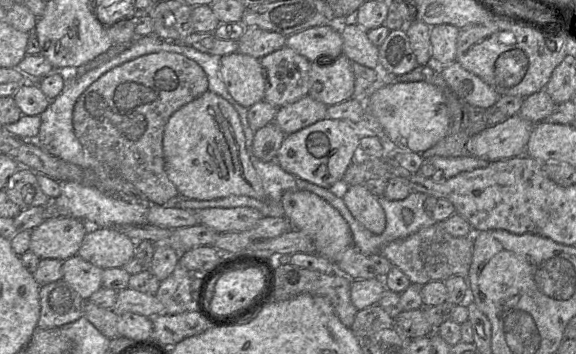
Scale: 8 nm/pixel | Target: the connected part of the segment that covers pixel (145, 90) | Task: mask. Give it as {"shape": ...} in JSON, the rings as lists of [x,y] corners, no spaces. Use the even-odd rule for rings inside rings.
{"shape":[[[164,51],[143,55],[108,71],[80,95],[73,109],[74,133],[88,153],[130,182],[150,203],[163,205],[178,195],[165,171],[163,138],[166,124],[174,112],[206,91],[207,75],[195,61]]]}

